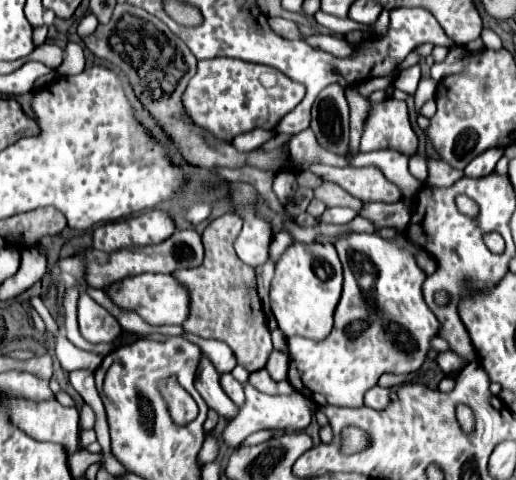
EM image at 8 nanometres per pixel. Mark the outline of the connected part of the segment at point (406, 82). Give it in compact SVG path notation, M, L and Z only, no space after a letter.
M417 64L402 71L393 84L397 89L406 92L407 94L414 95L421 76L421 68L420 65Z

